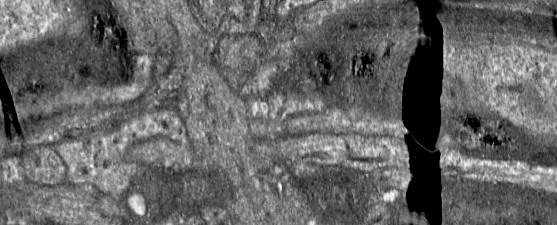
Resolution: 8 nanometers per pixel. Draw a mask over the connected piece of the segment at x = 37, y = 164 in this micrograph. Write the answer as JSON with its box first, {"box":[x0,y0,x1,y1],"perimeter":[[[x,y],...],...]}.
{"box":[20,145,66,186],"perimeter":[[[40,145],[23,152],[20,164],[28,182],[56,186],[66,181],[66,164],[50,145]]]}

